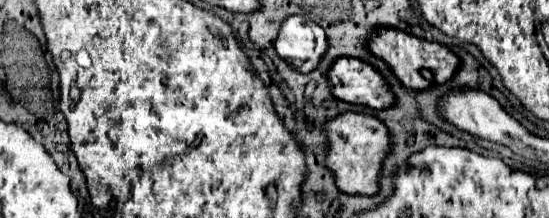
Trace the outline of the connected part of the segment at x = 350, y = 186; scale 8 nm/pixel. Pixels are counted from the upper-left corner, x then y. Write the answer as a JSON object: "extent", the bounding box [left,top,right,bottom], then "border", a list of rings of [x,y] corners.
{"extent":[324,113,392,195],"border":[[[342,113],[330,123],[326,123],[324,129],[330,141],[326,165],[332,169],[338,189],[348,195],[376,195],[380,191],[382,161],[392,151],[388,127],[372,115]]]}

